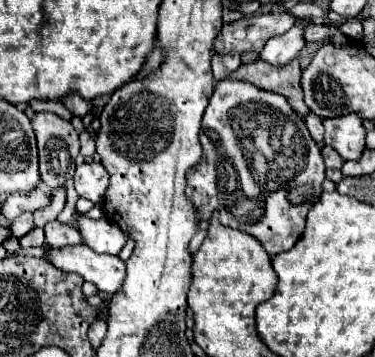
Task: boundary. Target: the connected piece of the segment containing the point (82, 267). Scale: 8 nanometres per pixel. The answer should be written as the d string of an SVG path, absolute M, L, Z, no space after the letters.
M84 243L64 249L48 249L46 261L62 271L82 275L86 281L94 283L98 291L108 295L114 295L126 279L126 263L120 257L94 253Z

